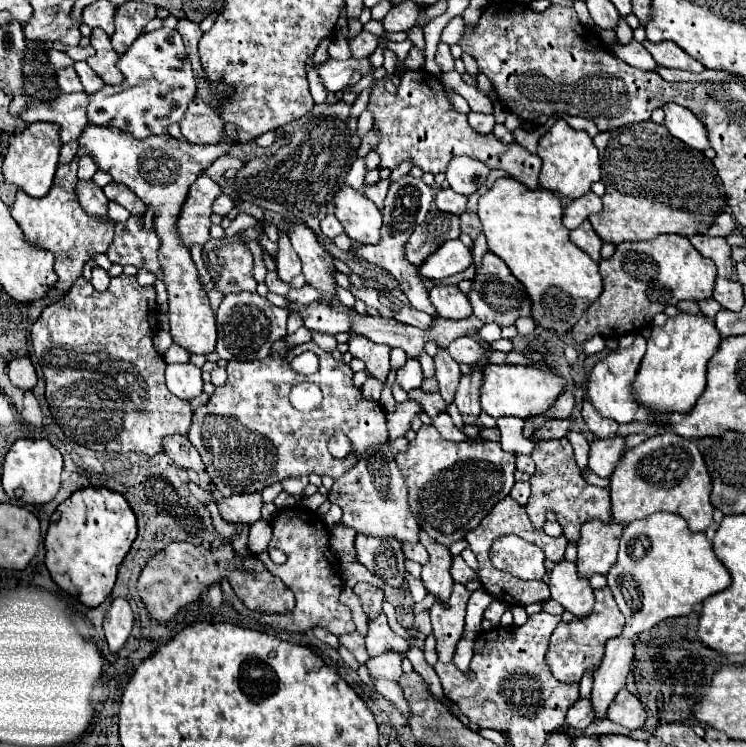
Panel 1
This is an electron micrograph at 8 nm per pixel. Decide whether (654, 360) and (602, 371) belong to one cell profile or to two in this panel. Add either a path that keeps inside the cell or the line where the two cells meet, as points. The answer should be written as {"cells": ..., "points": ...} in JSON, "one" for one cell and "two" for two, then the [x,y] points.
{"cells":"two","points":[[640,407],[639,399],[633,390],[633,382],[637,377],[637,372],[646,354],[646,341]]}

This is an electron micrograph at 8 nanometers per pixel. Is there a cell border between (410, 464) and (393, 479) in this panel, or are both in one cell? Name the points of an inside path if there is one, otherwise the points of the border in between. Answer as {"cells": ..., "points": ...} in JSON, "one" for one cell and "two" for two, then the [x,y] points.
{"cells":"two","points":[[396,453],[397,464],[408,486],[408,503],[411,512],[419,523],[420,529]]}

